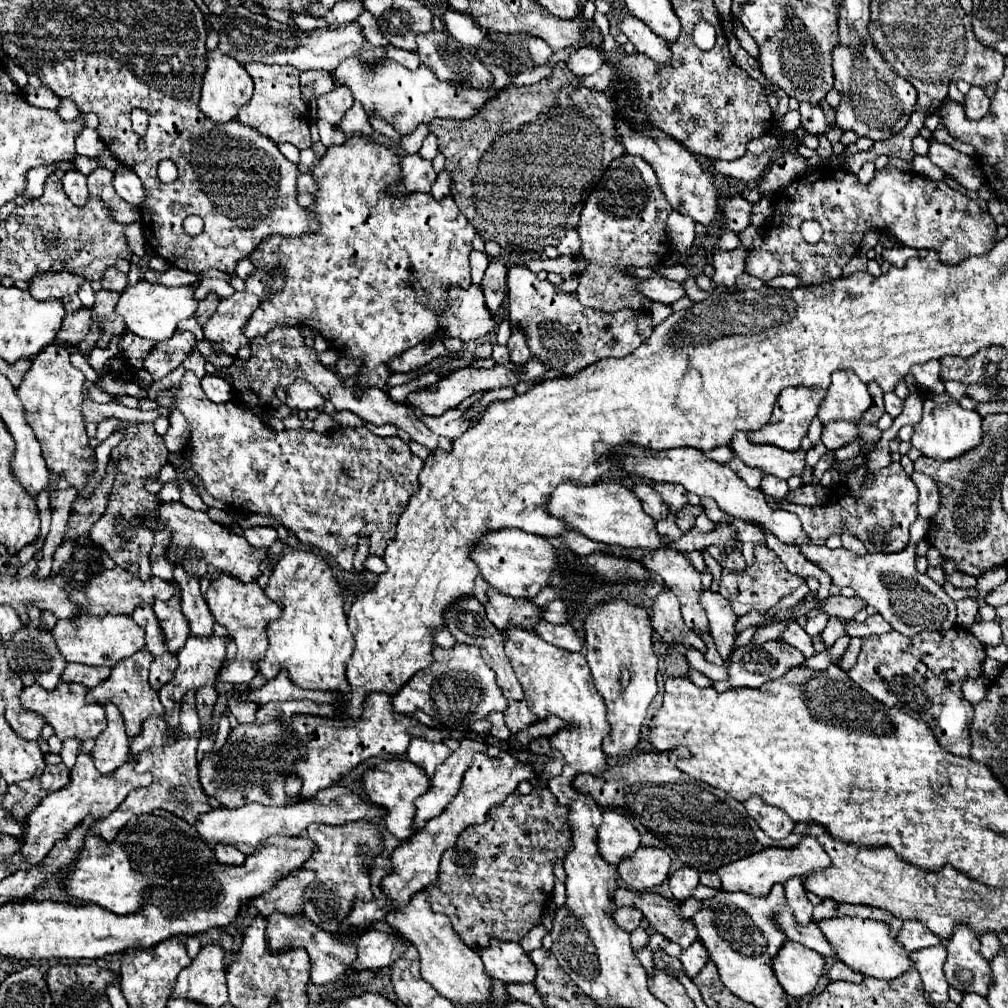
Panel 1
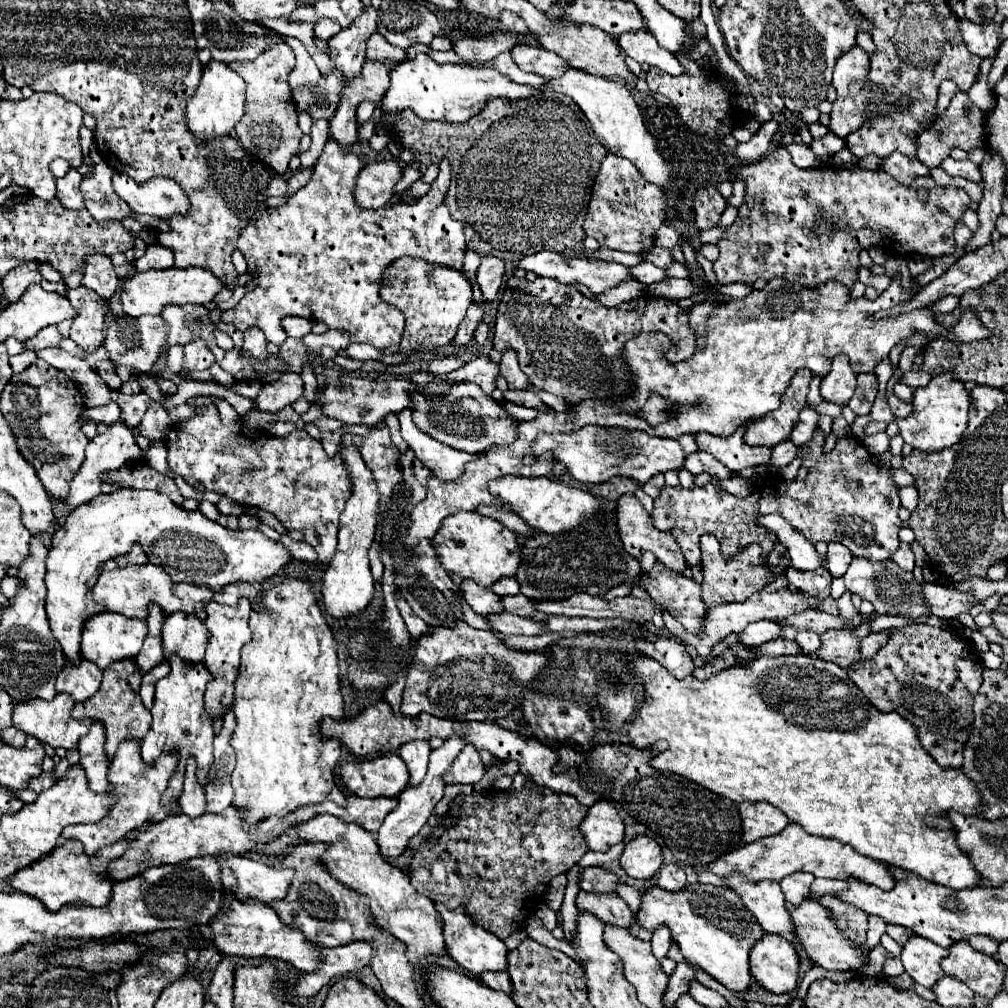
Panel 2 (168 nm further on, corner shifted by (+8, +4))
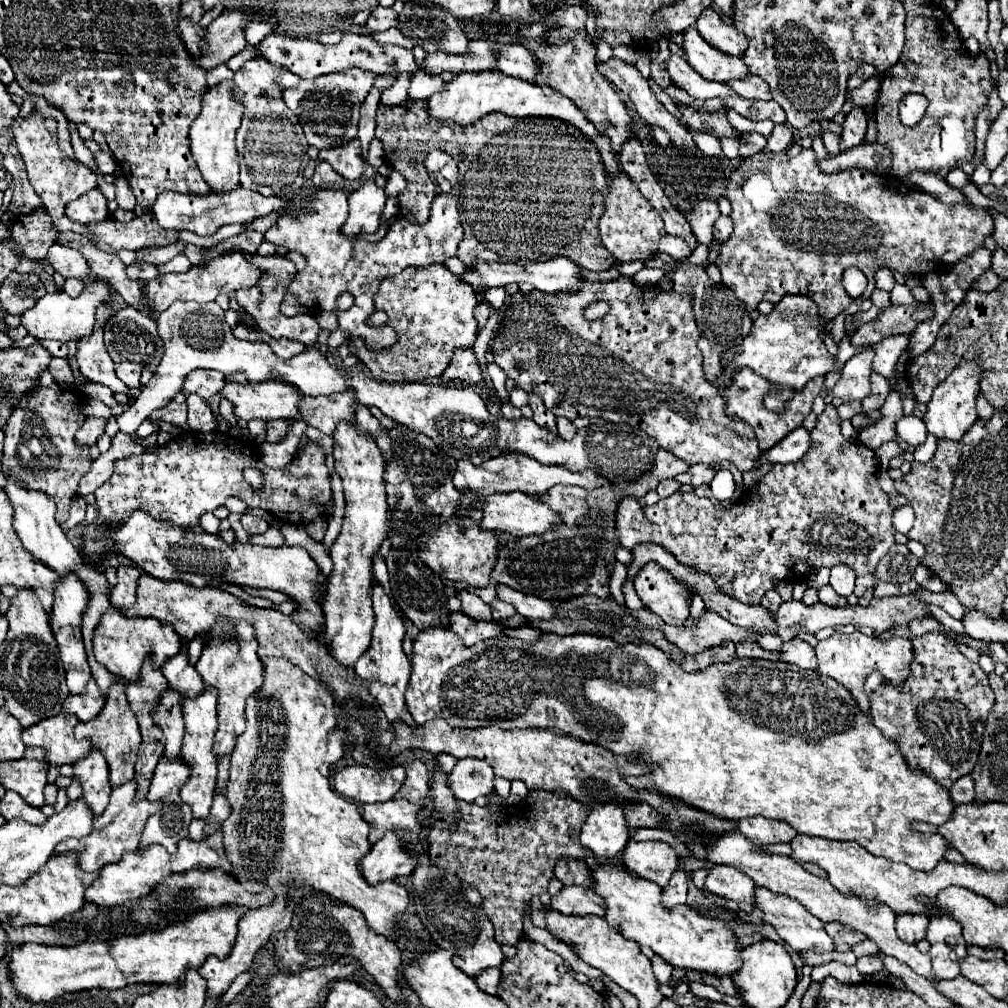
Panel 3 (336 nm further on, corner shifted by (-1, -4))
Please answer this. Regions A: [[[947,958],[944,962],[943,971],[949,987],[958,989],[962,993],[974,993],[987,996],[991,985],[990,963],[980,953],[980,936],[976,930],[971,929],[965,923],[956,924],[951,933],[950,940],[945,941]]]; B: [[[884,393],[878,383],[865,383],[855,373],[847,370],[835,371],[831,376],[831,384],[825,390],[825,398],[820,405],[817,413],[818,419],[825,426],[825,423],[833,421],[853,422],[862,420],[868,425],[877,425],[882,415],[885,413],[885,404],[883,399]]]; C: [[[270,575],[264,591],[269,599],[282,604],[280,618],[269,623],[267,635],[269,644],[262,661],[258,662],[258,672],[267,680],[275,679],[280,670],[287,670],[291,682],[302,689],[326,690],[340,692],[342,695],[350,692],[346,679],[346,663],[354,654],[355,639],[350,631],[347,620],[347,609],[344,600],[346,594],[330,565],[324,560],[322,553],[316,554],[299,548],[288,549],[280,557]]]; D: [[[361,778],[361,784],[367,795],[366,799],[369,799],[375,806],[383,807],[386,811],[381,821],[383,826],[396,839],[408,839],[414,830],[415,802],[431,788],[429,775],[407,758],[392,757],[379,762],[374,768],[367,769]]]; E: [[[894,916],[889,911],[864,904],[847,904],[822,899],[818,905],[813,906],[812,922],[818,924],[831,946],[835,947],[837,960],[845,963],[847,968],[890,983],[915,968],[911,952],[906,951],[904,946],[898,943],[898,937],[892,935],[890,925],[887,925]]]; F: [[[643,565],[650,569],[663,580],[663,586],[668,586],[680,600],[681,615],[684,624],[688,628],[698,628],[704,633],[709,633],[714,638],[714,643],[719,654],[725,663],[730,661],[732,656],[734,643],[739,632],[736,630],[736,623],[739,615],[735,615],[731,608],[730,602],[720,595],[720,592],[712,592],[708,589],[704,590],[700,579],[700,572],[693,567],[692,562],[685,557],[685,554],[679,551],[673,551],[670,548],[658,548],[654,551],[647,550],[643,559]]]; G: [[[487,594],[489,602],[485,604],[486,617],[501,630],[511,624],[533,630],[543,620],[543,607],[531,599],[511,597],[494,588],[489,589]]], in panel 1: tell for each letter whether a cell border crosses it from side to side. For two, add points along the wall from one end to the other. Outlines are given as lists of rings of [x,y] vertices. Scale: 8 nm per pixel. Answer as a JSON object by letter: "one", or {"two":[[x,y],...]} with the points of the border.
{"A":"one","B":{"two":[[867,386],[871,402],[861,415],[861,419]]},"C":"one","D":"one","E":{"two":[[816,923],[822,918],[831,916],[855,915],[882,920],[886,924]]},"F":{"two":[[705,590],[698,596],[698,602],[706,613],[709,632]]},"G":"one"}

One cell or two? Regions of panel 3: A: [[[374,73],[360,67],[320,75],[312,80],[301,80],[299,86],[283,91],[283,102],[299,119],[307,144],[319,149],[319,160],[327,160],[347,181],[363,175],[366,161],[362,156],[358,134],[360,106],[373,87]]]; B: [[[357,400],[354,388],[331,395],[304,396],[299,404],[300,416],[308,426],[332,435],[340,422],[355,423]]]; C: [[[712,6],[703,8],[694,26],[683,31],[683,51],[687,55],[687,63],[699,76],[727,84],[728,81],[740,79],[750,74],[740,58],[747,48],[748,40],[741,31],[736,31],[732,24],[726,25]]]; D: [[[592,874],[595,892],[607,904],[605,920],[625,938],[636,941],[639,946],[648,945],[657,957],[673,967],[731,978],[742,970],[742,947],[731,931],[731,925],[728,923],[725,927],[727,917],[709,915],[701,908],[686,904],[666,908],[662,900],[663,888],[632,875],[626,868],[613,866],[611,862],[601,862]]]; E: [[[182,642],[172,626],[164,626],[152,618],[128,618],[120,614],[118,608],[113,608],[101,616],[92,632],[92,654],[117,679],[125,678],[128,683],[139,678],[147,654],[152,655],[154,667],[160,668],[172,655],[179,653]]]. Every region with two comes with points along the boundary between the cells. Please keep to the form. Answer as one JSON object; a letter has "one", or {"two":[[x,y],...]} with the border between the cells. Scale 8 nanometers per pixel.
{"A":{"two":[[356,138],[353,137],[336,146],[319,150]]},"B":"one","C":{"two":[[694,25],[694,28],[713,46],[728,54],[740,57]]},"D":"one","E":"one"}

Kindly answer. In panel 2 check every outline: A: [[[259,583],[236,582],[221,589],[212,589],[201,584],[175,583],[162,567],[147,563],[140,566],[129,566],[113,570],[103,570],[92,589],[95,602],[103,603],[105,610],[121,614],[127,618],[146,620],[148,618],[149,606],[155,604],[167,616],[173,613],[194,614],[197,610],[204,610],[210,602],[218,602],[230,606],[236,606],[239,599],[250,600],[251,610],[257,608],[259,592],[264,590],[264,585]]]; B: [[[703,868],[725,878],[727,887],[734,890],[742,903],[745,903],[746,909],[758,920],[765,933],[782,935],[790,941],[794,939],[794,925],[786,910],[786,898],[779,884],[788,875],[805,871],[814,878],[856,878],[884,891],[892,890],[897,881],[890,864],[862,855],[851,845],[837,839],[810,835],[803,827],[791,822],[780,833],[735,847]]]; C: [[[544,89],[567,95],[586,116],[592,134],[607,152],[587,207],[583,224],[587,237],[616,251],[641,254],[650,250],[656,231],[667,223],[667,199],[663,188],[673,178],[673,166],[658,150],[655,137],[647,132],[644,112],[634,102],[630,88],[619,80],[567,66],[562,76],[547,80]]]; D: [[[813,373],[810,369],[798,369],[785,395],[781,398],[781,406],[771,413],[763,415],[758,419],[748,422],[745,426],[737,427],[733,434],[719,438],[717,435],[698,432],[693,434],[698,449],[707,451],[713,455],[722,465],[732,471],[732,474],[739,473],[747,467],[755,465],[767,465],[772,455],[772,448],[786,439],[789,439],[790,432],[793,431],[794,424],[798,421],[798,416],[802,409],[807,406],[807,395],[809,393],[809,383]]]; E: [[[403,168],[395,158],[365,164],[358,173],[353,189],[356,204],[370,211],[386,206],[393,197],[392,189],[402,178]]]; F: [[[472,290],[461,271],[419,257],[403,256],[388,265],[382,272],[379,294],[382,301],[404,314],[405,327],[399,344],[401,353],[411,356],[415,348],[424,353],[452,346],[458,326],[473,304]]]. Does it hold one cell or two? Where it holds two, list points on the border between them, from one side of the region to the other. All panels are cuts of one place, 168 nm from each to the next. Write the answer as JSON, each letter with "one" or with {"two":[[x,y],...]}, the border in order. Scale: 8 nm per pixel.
{"A":"one","B":{"two":[[725,878],[729,873],[741,873],[754,882],[763,880],[778,882]]},"C":{"two":[[607,154],[618,154],[627,158],[644,178],[662,188]]},"D":{"two":[[745,426],[742,438],[747,444],[771,448]]},"E":"one","F":"one"}

